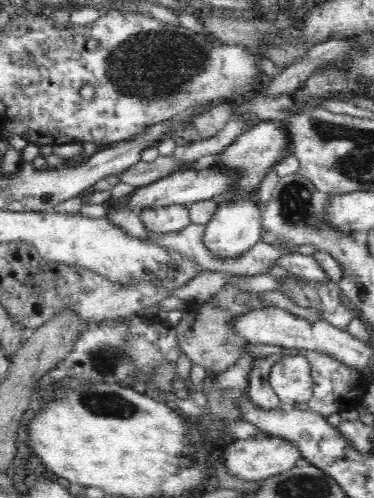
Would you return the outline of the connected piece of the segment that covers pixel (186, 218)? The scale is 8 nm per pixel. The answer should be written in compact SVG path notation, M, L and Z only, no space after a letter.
M182 204L144 208L140 215L144 226L154 233L180 232L192 224L188 206Z

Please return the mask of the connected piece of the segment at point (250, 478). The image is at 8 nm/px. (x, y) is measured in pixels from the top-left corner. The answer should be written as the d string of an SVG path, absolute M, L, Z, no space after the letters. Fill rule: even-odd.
M266 432L262 433L262 435L250 439L236 439L230 444L227 448L225 461L228 474L237 476L246 482L256 482L286 472L303 462L302 453L298 451L298 447L282 438L272 437Z

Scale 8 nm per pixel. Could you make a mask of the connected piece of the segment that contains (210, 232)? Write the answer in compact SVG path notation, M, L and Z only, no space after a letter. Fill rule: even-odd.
M250 199L219 201L214 216L206 224L203 243L217 258L236 258L261 241L261 214L263 210Z

